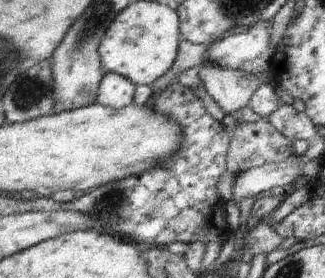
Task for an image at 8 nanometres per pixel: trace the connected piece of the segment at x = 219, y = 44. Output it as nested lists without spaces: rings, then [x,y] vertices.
[[[259,22],[246,33],[232,34],[217,40],[206,51],[205,61],[222,68],[263,74],[273,67],[275,47],[269,43],[269,24]]]

